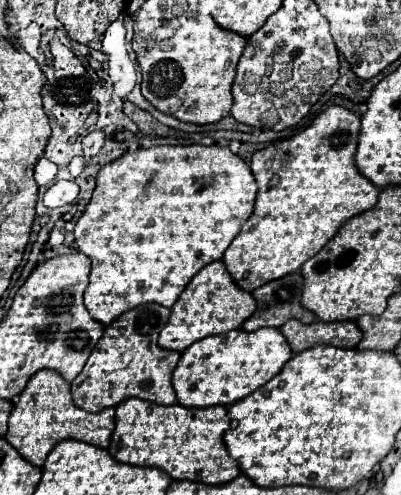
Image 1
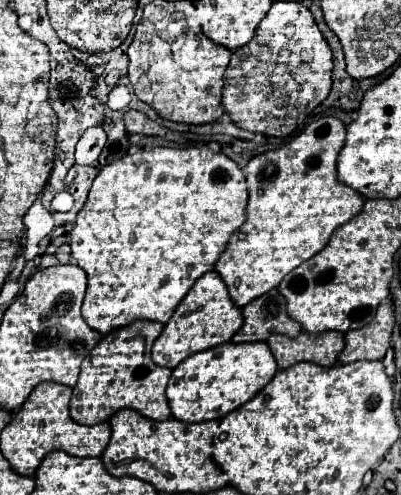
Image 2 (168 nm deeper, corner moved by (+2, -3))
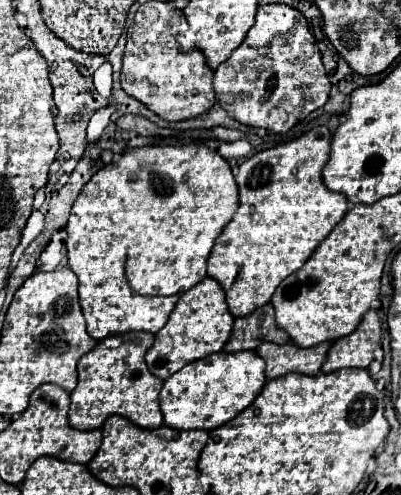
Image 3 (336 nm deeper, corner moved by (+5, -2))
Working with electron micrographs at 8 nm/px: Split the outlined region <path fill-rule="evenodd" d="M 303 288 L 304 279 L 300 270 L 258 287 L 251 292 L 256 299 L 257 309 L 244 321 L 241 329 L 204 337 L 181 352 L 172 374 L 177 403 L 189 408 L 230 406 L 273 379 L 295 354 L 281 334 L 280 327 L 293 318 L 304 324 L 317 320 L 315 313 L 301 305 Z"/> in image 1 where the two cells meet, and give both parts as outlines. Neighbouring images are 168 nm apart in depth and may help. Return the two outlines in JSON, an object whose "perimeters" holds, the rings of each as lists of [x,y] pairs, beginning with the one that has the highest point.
{"perimeters":[[[[300,270],[258,287],[251,292],[257,309],[244,321],[241,329],[249,332],[261,327],[280,328],[293,318],[304,324],[316,321],[315,313],[301,305],[303,288],[304,279]]],[[[276,327],[249,332],[235,329],[219,336],[204,337],[181,352],[173,371],[172,386],[177,403],[189,408],[233,405],[273,379],[294,354],[280,328]]]]}

